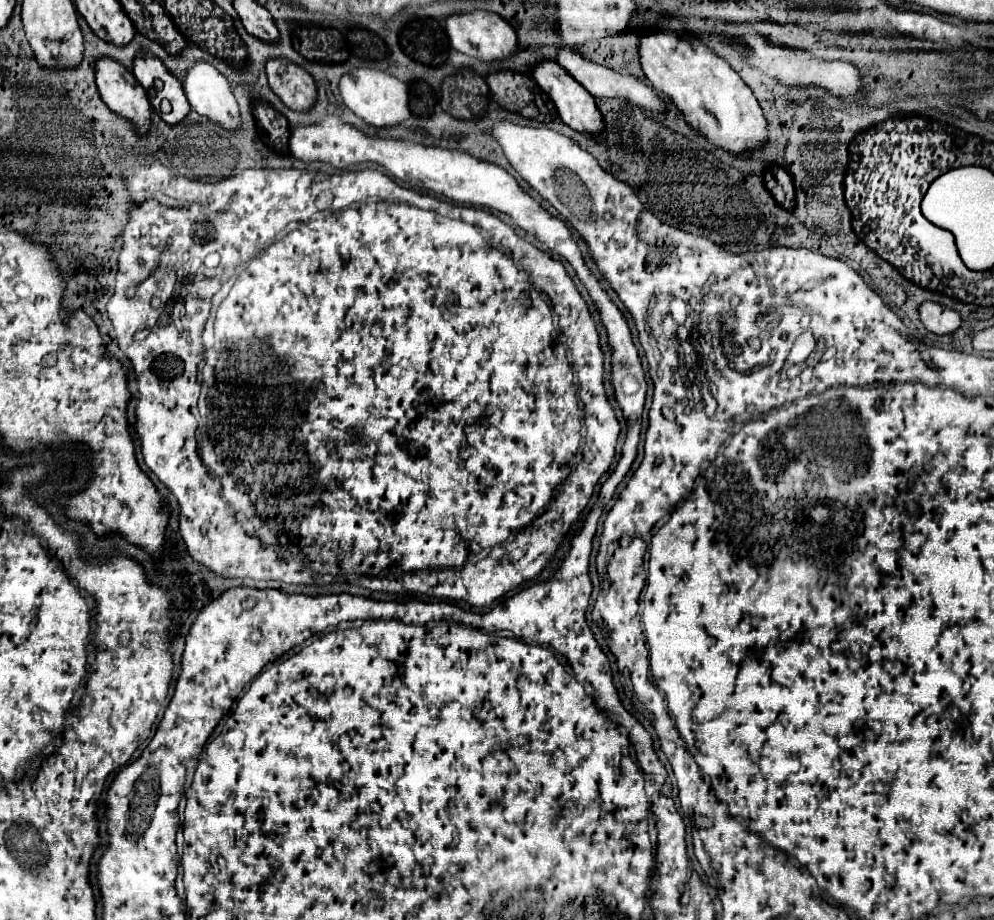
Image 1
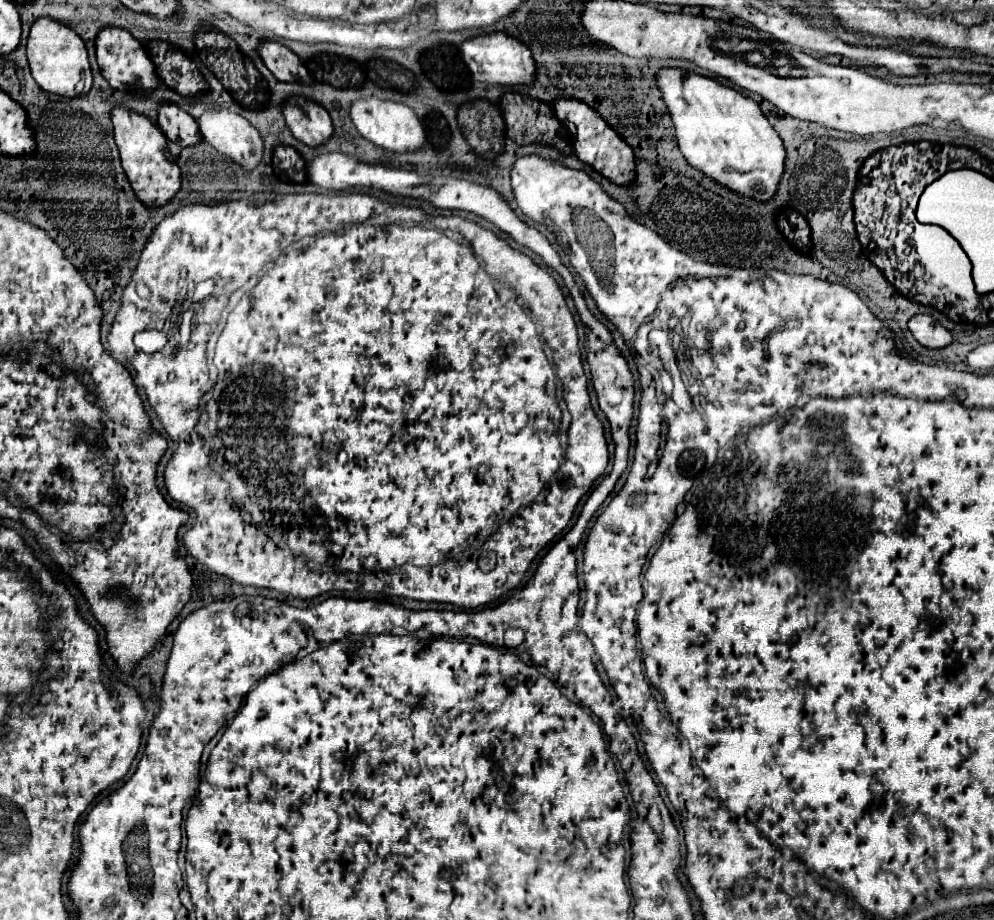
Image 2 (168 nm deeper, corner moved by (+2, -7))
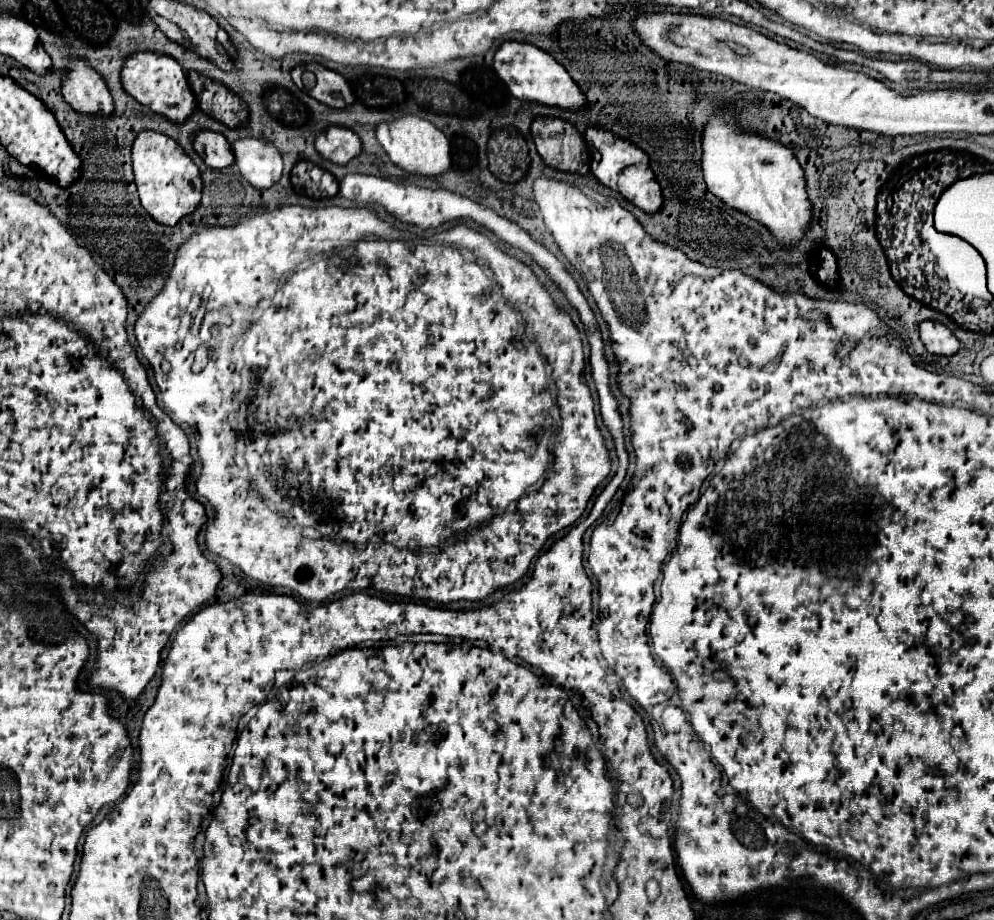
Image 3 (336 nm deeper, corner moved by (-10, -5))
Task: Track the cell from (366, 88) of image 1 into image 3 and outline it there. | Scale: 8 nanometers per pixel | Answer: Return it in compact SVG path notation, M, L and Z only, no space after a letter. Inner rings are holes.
M404 116L404 118L398 118L394 122L384 122L376 128L376 136L378 136L380 144L384 146L386 154L390 156L390 160L408 174L436 178L440 174L448 172L446 162L448 162L448 168L452 164L448 138L428 120L422 120L416 116Z

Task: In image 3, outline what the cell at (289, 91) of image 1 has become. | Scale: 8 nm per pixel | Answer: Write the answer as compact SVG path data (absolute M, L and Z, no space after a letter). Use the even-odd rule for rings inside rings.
M330 126L320 138L316 138L316 150L328 162L346 166L352 158L362 154L362 142L352 130Z

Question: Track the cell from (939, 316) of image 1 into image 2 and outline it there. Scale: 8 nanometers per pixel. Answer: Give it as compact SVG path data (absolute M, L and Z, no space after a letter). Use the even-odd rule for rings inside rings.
M916 314L908 322L914 338L926 348L944 348L952 342L952 332L948 332L938 320L928 314Z

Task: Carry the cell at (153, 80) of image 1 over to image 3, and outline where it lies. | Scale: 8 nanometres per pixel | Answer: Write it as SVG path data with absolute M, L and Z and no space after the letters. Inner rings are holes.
M198 132L194 138L194 148L198 156L214 170L224 170L234 164L234 152L228 140L216 132Z

